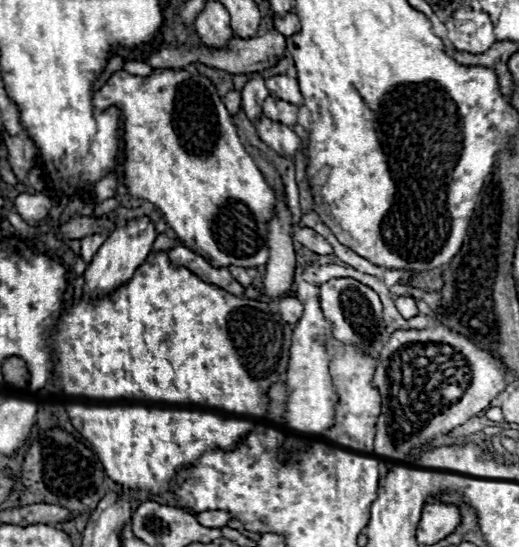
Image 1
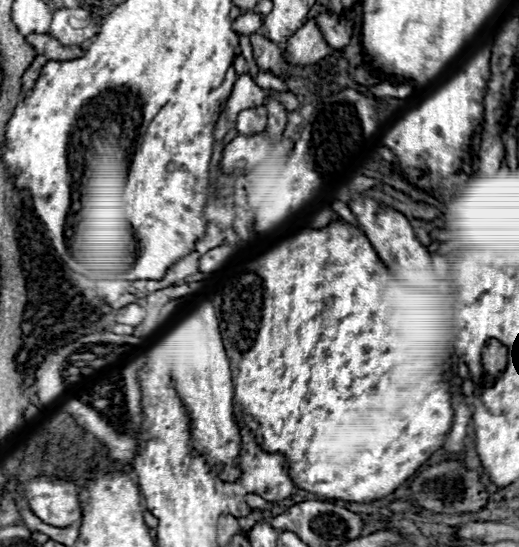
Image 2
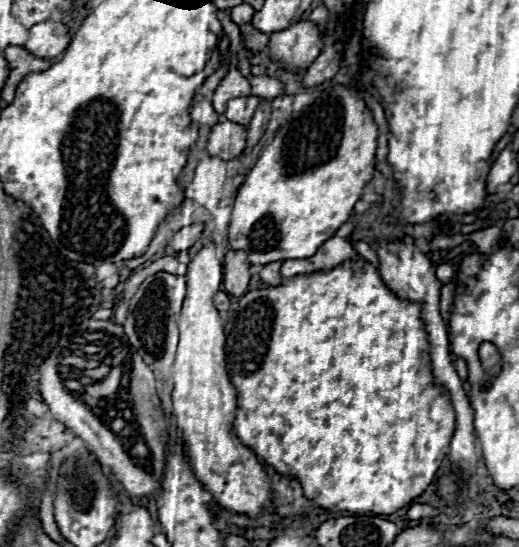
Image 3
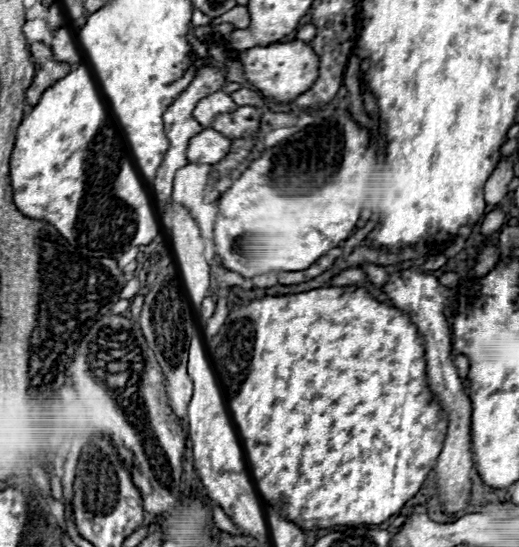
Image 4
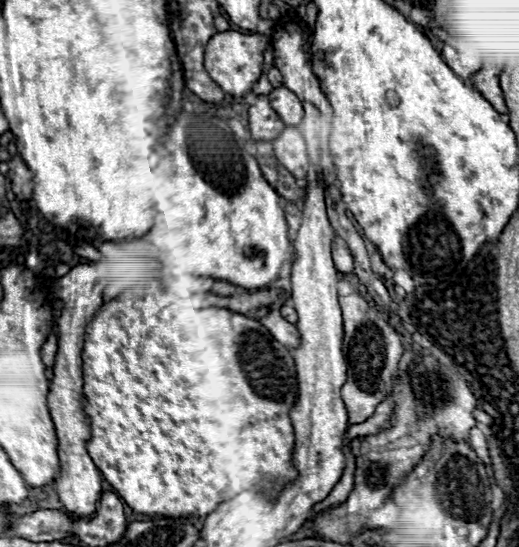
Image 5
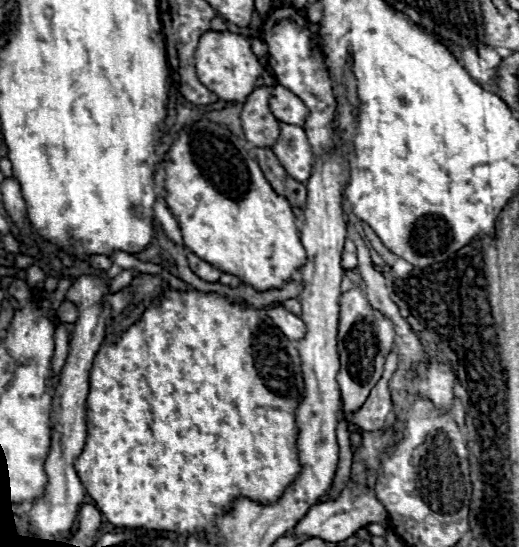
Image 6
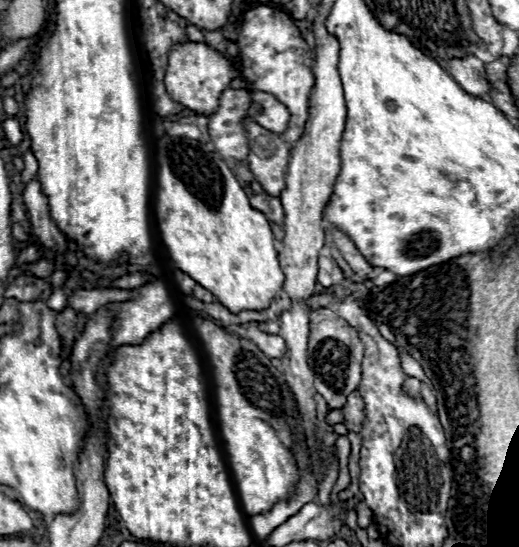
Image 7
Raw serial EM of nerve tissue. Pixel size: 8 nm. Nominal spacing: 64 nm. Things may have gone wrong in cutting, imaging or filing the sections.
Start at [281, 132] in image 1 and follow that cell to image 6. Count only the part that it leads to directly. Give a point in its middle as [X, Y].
[292, 150]

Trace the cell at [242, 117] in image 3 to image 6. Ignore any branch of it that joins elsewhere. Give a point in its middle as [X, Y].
[260, 129]

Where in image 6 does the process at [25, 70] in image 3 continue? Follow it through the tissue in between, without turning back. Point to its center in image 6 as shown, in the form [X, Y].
[507, 86]

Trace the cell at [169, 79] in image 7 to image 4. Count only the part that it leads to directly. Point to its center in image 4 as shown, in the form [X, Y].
[283, 71]

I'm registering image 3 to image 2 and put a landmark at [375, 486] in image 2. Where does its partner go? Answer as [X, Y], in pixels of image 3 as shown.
[399, 490]

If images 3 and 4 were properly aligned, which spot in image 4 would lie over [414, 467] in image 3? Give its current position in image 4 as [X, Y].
[404, 469]

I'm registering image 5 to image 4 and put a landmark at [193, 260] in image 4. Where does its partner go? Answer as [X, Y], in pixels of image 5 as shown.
[304, 269]

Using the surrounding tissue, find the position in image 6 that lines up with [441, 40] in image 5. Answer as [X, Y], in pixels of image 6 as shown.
[456, 38]

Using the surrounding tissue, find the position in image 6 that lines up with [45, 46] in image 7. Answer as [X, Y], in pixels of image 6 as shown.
[15, 48]

